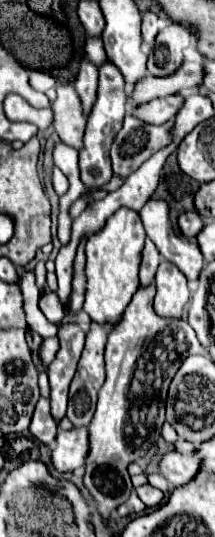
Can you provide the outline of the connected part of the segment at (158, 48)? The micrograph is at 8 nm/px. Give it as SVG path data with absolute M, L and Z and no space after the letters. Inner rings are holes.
M170 22L158 32L154 50L148 58L148 72L152 76L168 76L180 68L184 60L184 50L190 46L190 30L180 22Z

